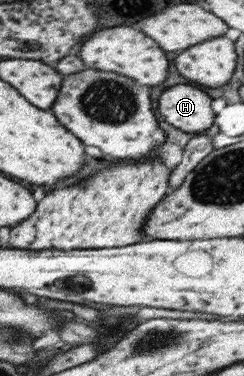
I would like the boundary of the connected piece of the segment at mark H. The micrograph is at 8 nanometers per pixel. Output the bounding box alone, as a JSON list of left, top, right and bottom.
[158,83,213,134]

